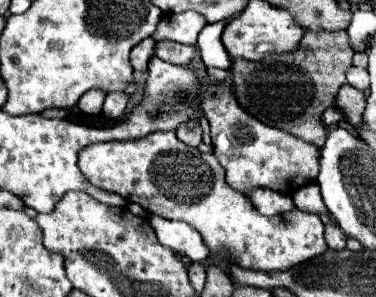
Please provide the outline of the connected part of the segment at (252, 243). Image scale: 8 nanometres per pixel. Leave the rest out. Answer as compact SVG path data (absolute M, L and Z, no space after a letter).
M150 133L148 137L138 141L118 141L118 143L108 141L84 147L78 157L78 167L92 185L104 191L114 191L120 197L138 203L152 215L188 223L200 233L204 245L212 253L224 253L242 269L286 271L328 249L324 241L324 223L320 221L320 217L310 213L300 213L298 209L274 217L260 215L246 195L240 195L226 185L224 167L218 163L214 153L200 153L198 149L178 141L174 133Z

